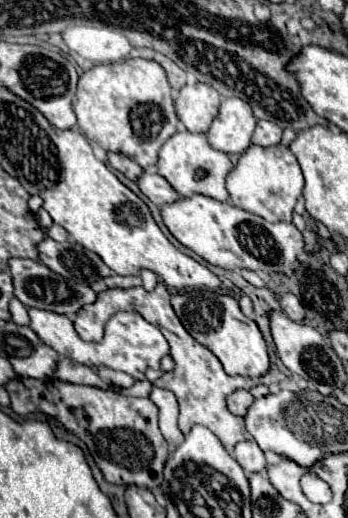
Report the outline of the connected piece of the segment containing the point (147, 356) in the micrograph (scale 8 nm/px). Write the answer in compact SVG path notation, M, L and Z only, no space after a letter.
M29 308L29 328L33 332L37 332L37 336L51 346L53 350L57 350L59 356L63 358L71 358L79 364L85 366L107 366L111 370L121 370L137 380L143 380L143 374L147 368L159 370L161 368L161 358L169 354L169 344L163 338L163 334L157 330L157 326L145 322L139 314L133 312L117 312L117 318L113 322L109 322L111 326L105 328L105 336L101 342L83 342L79 338L79 334L73 328L73 322L67 316L61 316L57 312L47 312L47 310L37 310L37 308Z

